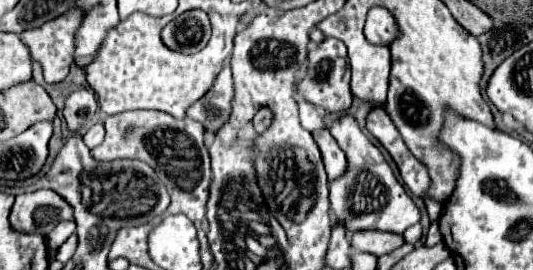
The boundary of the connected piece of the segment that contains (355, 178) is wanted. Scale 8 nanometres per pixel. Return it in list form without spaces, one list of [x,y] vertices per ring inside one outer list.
[[[342,116],[330,128],[338,146],[346,152],[348,166],[346,172],[330,182],[330,206],[334,210],[334,220],[342,220],[350,234],[360,230],[382,230],[392,234],[402,234],[406,228],[420,220],[420,210],[398,184],[392,168],[384,160],[382,152],[362,134],[352,116]]]

